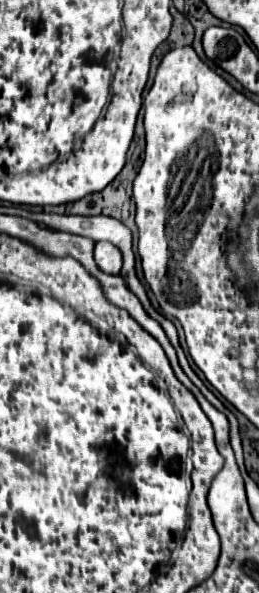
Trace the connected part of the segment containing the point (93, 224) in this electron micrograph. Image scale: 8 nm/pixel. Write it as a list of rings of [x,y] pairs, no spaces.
[[[31,213],[31,215],[29,215],[29,219],[31,219],[31,221],[35,221],[35,223],[41,223],[41,225],[47,225],[47,227],[55,227],[55,229],[65,231],[65,233],[91,237],[91,239],[95,239],[95,241],[111,241],[113,245],[117,245],[117,247],[121,249],[121,253],[123,253],[123,269],[121,269],[121,277],[127,281],[129,289],[139,297],[139,301],[141,301],[141,305],[145,307],[145,311],[147,311],[153,319],[157,319],[157,321],[161,323],[161,327],[165,329],[167,337],[171,339],[171,345],[175,347],[175,351],[179,351],[179,349],[181,349],[179,339],[177,339],[177,329],[175,329],[175,325],[173,325],[169,319],[165,319],[159,311],[155,311],[155,309],[151,307],[149,297],[147,297],[147,293],[145,293],[145,287],[141,285],[141,281],[139,281],[139,279],[137,279],[137,275],[135,275],[133,237],[131,237],[131,231],[129,231],[121,221],[117,221],[117,219],[113,219],[113,217],[105,217],[105,215],[97,215],[97,217],[79,217],[79,215],[57,215],[57,213]]]

